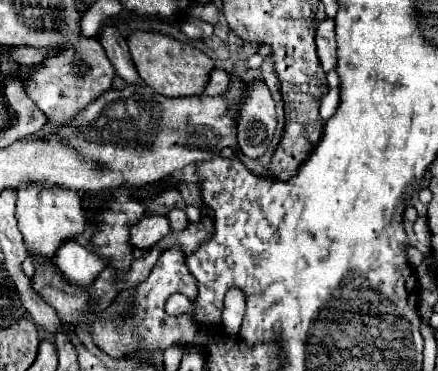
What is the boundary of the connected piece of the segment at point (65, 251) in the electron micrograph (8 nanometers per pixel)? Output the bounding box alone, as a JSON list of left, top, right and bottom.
[53,240,105,288]

